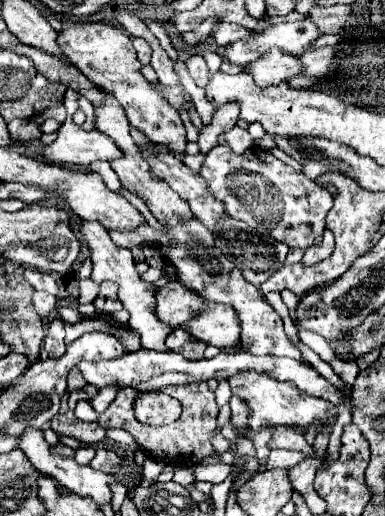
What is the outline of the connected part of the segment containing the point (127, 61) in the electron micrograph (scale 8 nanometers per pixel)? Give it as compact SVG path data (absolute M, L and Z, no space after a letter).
M76 22L74 28L66 28L58 36L62 52L74 62L74 66L96 86L106 88L122 104L128 114L128 122L146 134L152 142L168 146L174 156L186 156L186 128L180 120L180 114L158 94L158 90L144 80L140 74L142 64L136 58L132 36L112 28L102 22Z

